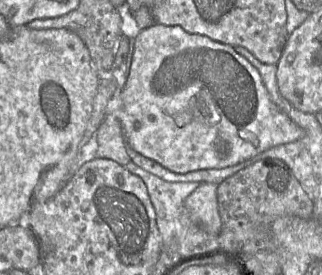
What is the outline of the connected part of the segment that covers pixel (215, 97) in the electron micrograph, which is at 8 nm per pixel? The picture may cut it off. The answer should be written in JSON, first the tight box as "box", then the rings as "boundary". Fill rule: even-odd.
{"box":[119,23,304,174],"boundary":[[[154,23],[140,31],[135,38],[132,63],[121,98],[119,120],[126,143],[178,174],[236,165],[304,136],[303,129],[272,101],[259,71],[245,57],[231,45],[188,33],[180,26]]]}

